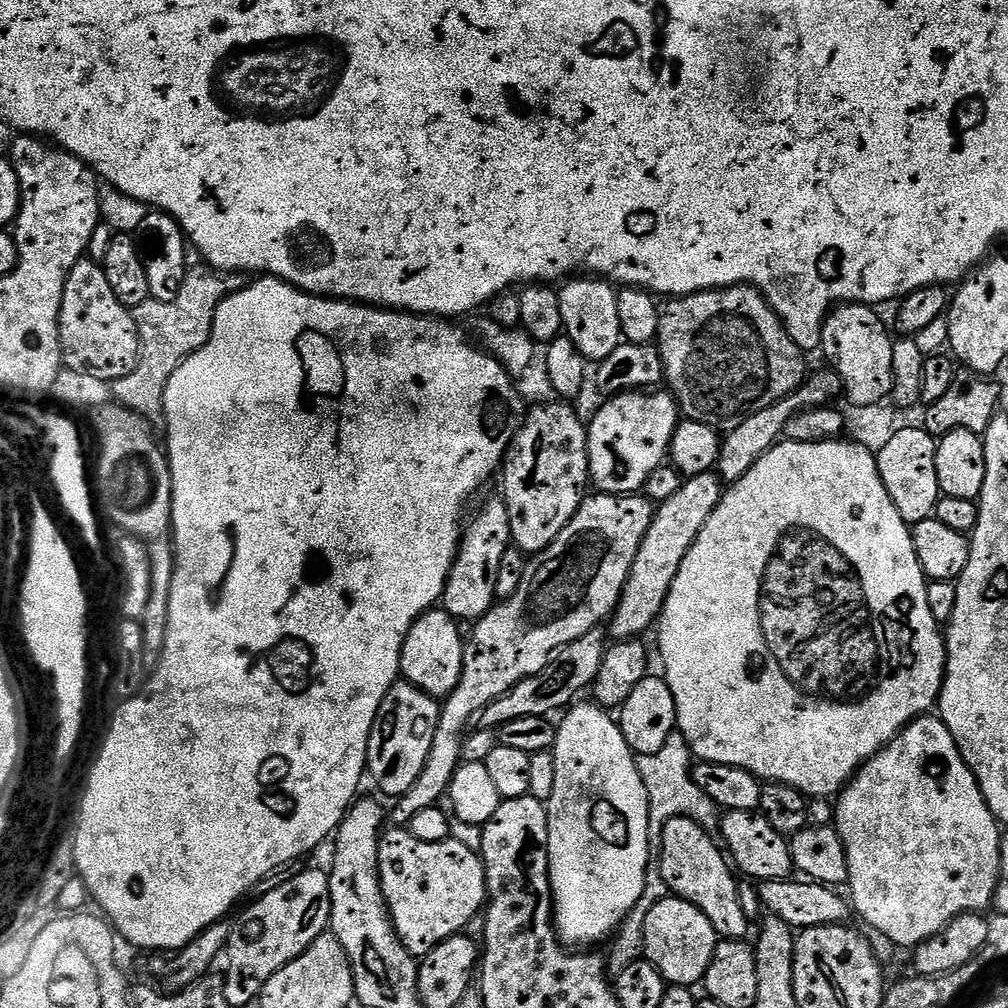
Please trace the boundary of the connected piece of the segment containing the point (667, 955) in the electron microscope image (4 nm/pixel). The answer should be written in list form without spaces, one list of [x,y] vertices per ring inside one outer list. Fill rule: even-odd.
[[[669,894],[646,917],[643,959],[649,960],[669,985],[696,986],[703,981],[717,943],[718,937],[710,918],[706,918],[698,906]]]

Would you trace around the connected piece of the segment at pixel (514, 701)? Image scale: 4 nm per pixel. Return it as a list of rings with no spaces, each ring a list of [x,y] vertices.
[[[603,627],[595,628],[582,634],[582,638],[562,646],[559,652],[548,661],[548,665],[538,670],[538,674],[520,680],[510,691],[502,694],[494,702],[490,702],[490,706],[483,708],[478,717],[479,727],[499,730],[506,722],[514,722],[514,718],[551,717],[552,712],[559,713],[567,709],[579,697],[576,695],[583,688],[584,691],[591,689],[596,682],[596,675],[602,666],[602,658],[606,651],[604,632]]]

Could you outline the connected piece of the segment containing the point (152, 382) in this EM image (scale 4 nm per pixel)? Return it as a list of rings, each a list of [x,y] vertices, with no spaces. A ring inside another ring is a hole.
[[[201,266],[185,271],[182,290],[174,302],[162,302],[149,298],[142,306],[131,309],[138,330],[140,361],[126,378],[111,381],[110,388],[115,403],[137,412],[143,420],[163,421],[164,388],[170,382],[174,370],[187,356],[192,356],[208,341],[212,333],[214,314],[218,306],[231,293],[244,287],[245,277],[240,274],[225,274],[215,268]]]

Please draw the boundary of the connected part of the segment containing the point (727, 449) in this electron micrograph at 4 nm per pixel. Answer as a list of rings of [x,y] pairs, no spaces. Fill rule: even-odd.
[[[830,370],[820,372],[814,376],[809,375],[807,380],[799,386],[786,399],[777,400],[766,410],[751,415],[745,422],[727,433],[721,441],[719,462],[716,467],[717,475],[721,481],[726,484],[736,483],[743,477],[750,466],[775,445],[782,437],[785,426],[791,417],[804,408],[823,407],[831,400],[830,396],[841,391],[840,380],[836,374]]]

